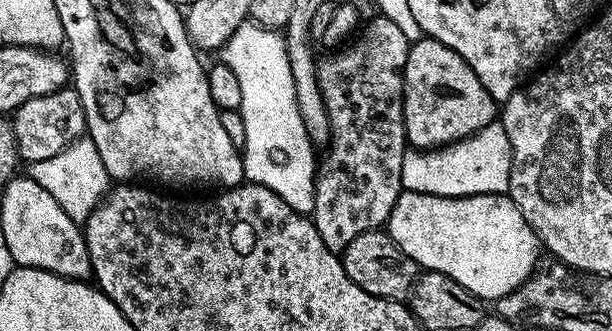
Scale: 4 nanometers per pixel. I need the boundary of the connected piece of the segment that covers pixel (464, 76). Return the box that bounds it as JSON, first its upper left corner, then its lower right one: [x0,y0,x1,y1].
[403,36,497,150]

